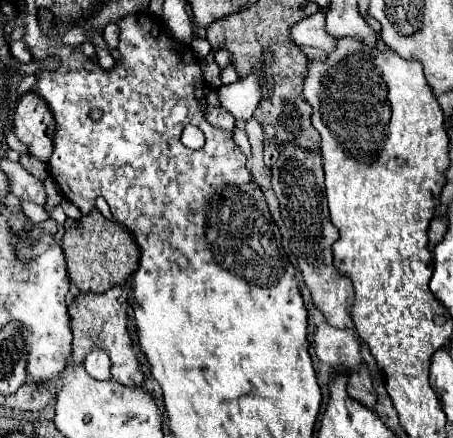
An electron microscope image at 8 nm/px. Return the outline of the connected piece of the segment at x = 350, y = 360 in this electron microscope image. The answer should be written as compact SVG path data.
M321 323L315 329L315 353L319 361L329 363L331 367L357 369L361 363L359 335L351 329L335 329Z

